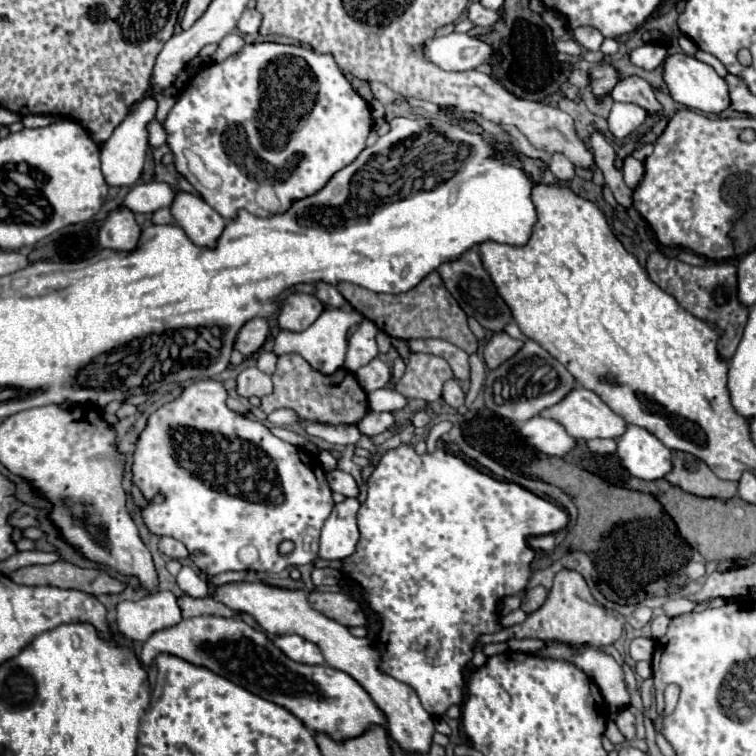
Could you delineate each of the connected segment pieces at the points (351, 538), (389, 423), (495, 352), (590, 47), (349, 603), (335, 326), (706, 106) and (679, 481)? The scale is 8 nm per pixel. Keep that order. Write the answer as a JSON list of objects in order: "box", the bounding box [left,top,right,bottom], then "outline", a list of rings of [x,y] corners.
[{"box":[321,497,359,561],"outline":[[[345,497],[343,503],[337,503],[321,529],[321,559],[339,561],[353,553],[357,545],[357,509],[359,501]]]},{"box":[357,411,395,437],"outline":[[[369,411],[359,423],[357,423],[357,429],[367,435],[367,437],[373,437],[373,435],[379,435],[383,433],[385,429],[391,429],[395,425],[395,419],[391,413],[375,413],[375,411]]]},{"box":[483,331,523,369],"outline":[[[505,331],[493,333],[493,337],[489,339],[489,345],[485,345],[485,351],[483,351],[485,365],[489,365],[489,369],[497,369],[501,363],[513,357],[521,347],[523,347],[523,341],[509,337]]]},{"box":[571,27,605,51],"outline":[[[577,27],[577,29],[571,31],[571,35],[587,51],[599,51],[599,47],[601,47],[601,43],[605,39],[595,27]]]},{"box":[307,591,365,627],"outline":[[[313,591],[313,593],[309,593],[307,599],[313,609],[317,609],[325,617],[329,617],[341,625],[347,625],[347,627],[365,625],[365,615],[363,615],[359,603],[355,603],[351,597],[347,597],[343,593]]]},{"box":[273,309,363,375],"outline":[[[325,309],[317,321],[307,327],[305,331],[293,333],[287,329],[279,329],[275,343],[273,343],[273,351],[277,355],[287,355],[287,353],[299,353],[315,371],[323,373],[323,375],[333,375],[335,371],[343,369],[343,361],[345,361],[345,351],[347,351],[348,338],[347,332],[350,326],[358,325],[363,320],[363,316],[355,311],[341,311],[341,309]]]},{"box":[663,53,729,113],"outline":[[[675,53],[675,55],[669,55],[665,61],[663,61],[663,81],[669,89],[669,95],[689,107],[689,109],[699,109],[703,113],[719,113],[723,109],[729,107],[729,93],[727,93],[727,85],[725,85],[725,79],[721,79],[713,67],[697,61],[695,57],[691,55],[685,55],[685,53]]]},{"box":[665,451,737,499],"outline":[[[673,451],[671,463],[673,469],[665,475],[665,479],[671,485],[679,485],[687,493],[715,499],[731,499],[737,495],[735,481],[719,479],[701,459],[693,457],[691,453]]]}]

